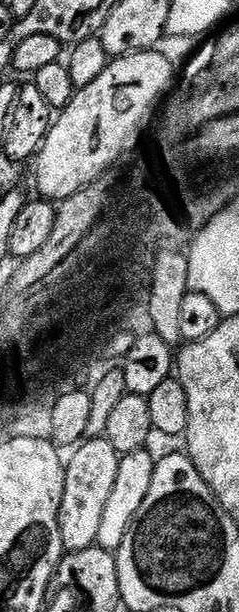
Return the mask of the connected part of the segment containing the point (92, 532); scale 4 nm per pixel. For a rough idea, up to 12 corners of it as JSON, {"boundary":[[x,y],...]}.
{"boundary":[[105,437],[65,462],[61,549],[97,545],[122,455]]}

